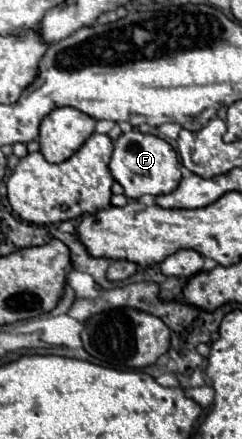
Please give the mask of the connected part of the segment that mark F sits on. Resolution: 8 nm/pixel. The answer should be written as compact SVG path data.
M138 129L120 135L113 142L114 150L110 171L112 176L122 187L124 195L130 199L138 199L142 195L164 195L178 187L180 183L180 161L176 151L156 135L144 135Z

